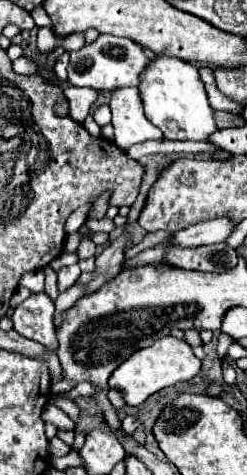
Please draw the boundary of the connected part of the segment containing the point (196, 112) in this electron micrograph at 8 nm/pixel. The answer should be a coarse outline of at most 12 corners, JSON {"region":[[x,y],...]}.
{"region":[[151,59],[139,85],[165,139],[217,131],[199,71]]}

